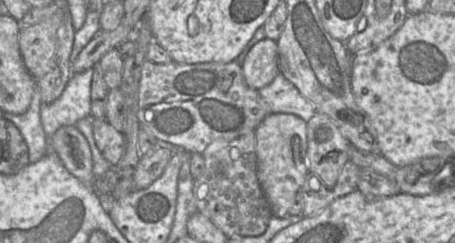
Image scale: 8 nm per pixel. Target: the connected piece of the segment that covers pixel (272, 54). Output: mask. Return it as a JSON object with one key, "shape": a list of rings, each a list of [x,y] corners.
{"shape":[[[264,38],[256,43],[245,57],[242,73],[247,85],[255,90],[270,84],[280,73],[277,41]]]}

